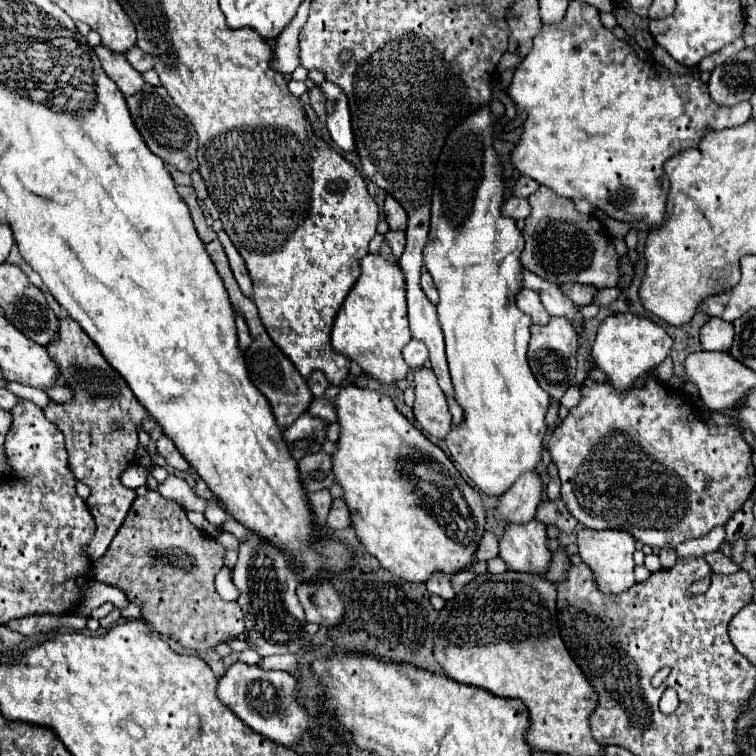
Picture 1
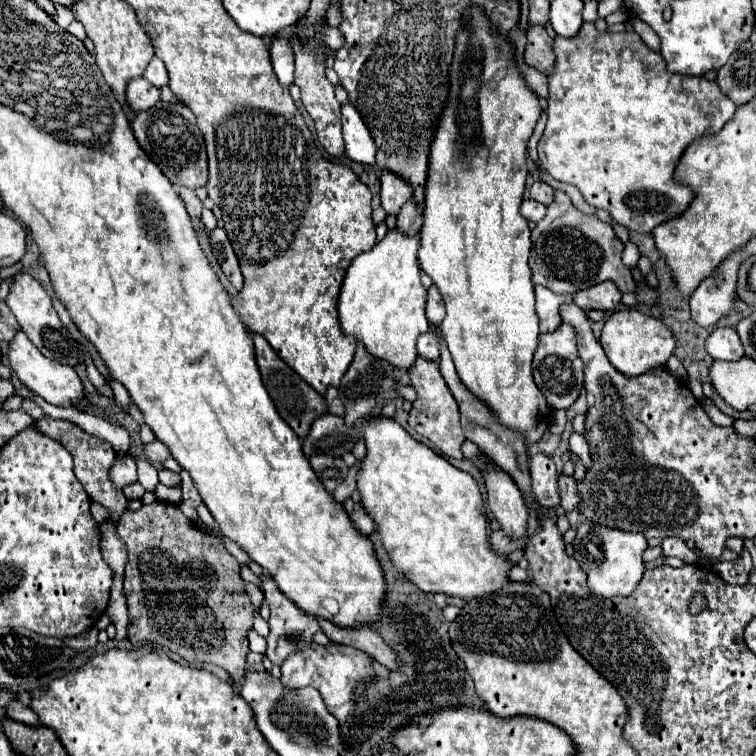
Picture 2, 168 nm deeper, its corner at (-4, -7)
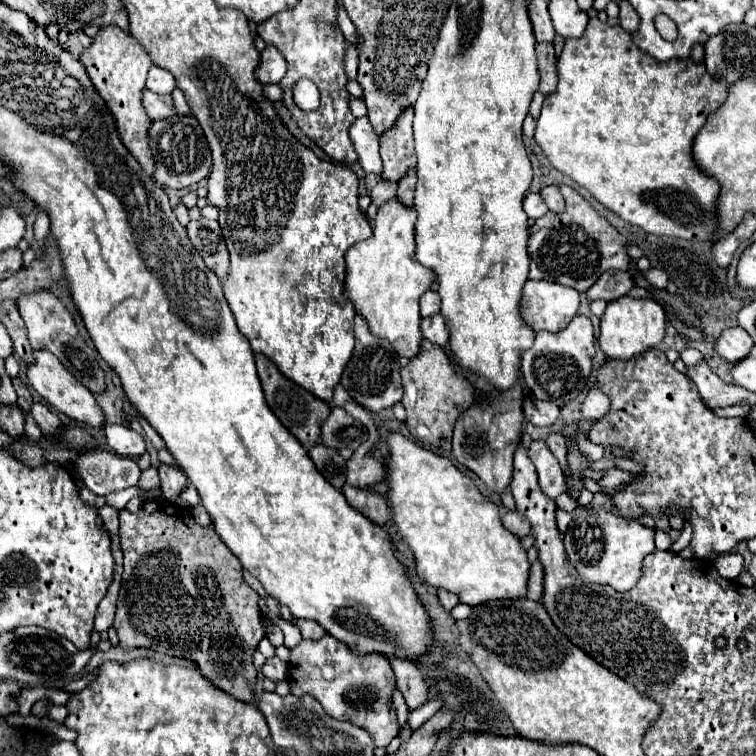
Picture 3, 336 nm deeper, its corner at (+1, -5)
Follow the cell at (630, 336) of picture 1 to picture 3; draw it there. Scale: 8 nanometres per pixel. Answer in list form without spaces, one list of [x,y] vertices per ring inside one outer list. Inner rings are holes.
[[[622,296],[606,306],[606,312],[600,320],[600,336],[598,346],[606,354],[606,358],[616,360],[634,360],[644,352],[660,346],[666,336],[666,314],[662,306],[654,300],[634,300]]]

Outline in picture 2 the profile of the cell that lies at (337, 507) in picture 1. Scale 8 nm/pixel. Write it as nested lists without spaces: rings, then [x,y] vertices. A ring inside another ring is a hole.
[[[347,498],[347,500],[343,502],[343,506],[345,506],[347,514],[351,516],[353,524],[355,524],[355,526],[357,526],[361,532],[365,532],[367,536],[375,532],[375,524],[373,524],[373,518],[369,518],[369,514],[367,514],[367,512],[361,508],[361,504],[355,504],[351,498]]]

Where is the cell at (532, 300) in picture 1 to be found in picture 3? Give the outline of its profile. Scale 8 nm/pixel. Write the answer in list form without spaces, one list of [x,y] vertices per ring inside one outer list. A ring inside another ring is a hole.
[[[528,280],[522,294],[522,318],[536,330],[560,332],[576,316],[580,294],[546,280]]]

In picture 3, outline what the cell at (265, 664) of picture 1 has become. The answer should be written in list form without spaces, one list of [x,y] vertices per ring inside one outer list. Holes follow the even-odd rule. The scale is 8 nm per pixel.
[[[324,634],[320,640],[302,640],[296,648],[290,650],[290,670],[288,670],[288,684],[290,692],[294,696],[300,694],[312,694],[318,698],[326,714],[330,714],[336,720],[348,720],[360,728],[364,728],[370,736],[374,746],[386,748],[390,740],[396,736],[396,710],[392,708],[392,668],[390,662],[382,654],[358,654],[352,648],[348,648],[344,642],[336,640],[330,634]]]

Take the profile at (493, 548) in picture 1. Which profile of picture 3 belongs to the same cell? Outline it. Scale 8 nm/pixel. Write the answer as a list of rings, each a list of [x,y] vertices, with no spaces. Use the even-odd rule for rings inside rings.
[[[506,512],[502,516],[502,524],[506,530],[510,530],[516,538],[524,538],[530,534],[530,522],[520,512]]]

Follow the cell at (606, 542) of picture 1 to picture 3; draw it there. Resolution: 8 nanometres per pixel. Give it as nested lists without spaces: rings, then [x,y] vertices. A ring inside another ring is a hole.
[[[590,510],[574,516],[564,534],[564,546],[572,566],[584,582],[626,592],[638,582],[642,560],[654,552],[654,530],[640,522],[624,522],[624,518],[606,510]]]

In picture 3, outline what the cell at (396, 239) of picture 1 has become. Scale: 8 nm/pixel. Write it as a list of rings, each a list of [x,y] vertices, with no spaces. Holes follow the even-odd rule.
[[[414,170],[408,172],[400,182],[398,182],[398,194],[396,194],[396,200],[404,206],[412,206],[414,202],[414,186],[416,186],[416,174]]]

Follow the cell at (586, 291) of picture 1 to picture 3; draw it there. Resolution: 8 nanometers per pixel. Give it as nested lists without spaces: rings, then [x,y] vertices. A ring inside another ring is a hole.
[[[610,270],[608,274],[602,274],[596,284],[586,292],[588,300],[606,300],[612,302],[616,298],[622,298],[630,292],[630,288],[634,286],[630,272],[614,272]]]

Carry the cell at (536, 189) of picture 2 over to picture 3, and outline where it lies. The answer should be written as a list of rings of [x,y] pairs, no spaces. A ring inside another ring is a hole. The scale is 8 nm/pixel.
[[[544,186],[540,190],[540,196],[544,198],[544,202],[548,204],[548,208],[552,212],[562,212],[564,210],[564,198],[562,198],[562,194],[556,186]]]

